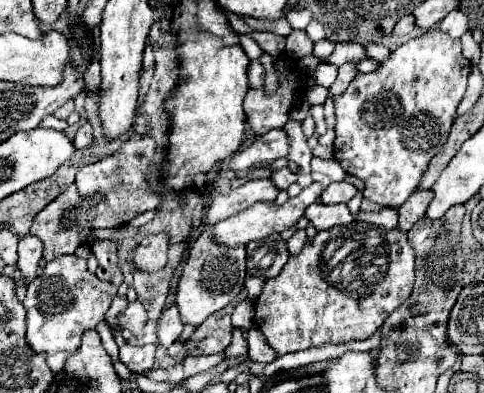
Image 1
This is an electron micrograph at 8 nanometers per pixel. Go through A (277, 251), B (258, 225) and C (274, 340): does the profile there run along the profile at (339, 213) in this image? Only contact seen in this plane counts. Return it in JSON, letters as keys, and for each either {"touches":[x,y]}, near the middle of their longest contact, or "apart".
{"A":"apart","B":{"touches":[307,205]},"C":{"touches":[336,225]}}

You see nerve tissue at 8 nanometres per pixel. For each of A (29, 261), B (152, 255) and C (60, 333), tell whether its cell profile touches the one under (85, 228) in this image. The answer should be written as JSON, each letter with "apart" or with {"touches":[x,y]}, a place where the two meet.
{"A":{"touches":[39,240]},"B":"apart","C":{"touches":[60,255]}}

